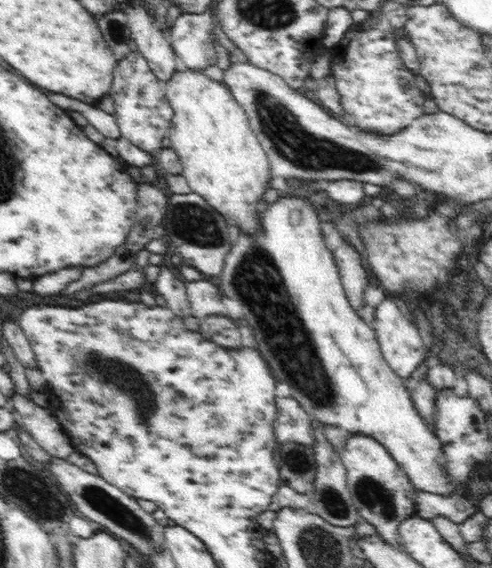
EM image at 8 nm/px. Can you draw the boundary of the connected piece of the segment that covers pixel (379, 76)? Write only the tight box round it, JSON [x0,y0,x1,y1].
[324,25,426,137]

